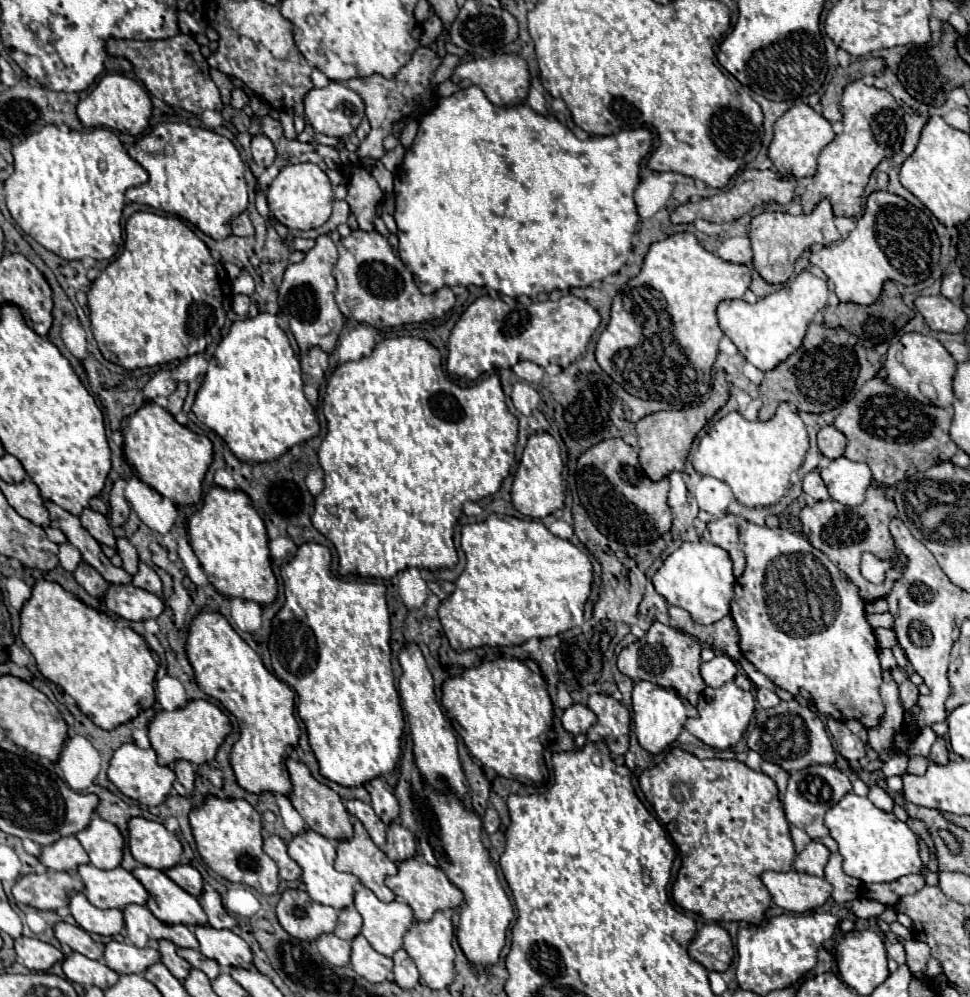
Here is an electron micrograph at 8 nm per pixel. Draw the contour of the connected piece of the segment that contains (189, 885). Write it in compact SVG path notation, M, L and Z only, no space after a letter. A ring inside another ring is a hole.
M184 864L174 866L174 868L166 870L166 876L168 876L170 880L174 880L182 890L186 890L188 894L192 894L192 896L196 896L196 898L198 898L198 896L202 894L202 890L204 890L204 880L202 880L200 872L198 872L194 866L184 866Z

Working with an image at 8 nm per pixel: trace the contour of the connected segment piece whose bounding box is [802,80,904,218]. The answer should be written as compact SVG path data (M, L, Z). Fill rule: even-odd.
M854 80L844 88L840 112L844 116L844 132L838 134L818 156L818 172L802 194L802 208L806 214L810 214L820 200L828 198L834 216L858 216L862 212L860 198L872 170L882 158L894 156L902 146L898 126L902 122L904 110L896 104L890 92L866 86L862 80Z

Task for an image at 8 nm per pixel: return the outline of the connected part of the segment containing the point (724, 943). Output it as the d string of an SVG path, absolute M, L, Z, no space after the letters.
M718 924L702 926L688 946L690 958L700 962L706 970L724 972L734 956L730 934Z

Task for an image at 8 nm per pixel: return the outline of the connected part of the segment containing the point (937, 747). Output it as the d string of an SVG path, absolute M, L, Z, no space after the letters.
M938 738L932 746L932 752L930 752L930 758L938 764L946 764L948 762L948 748L946 748L946 742L942 738Z

